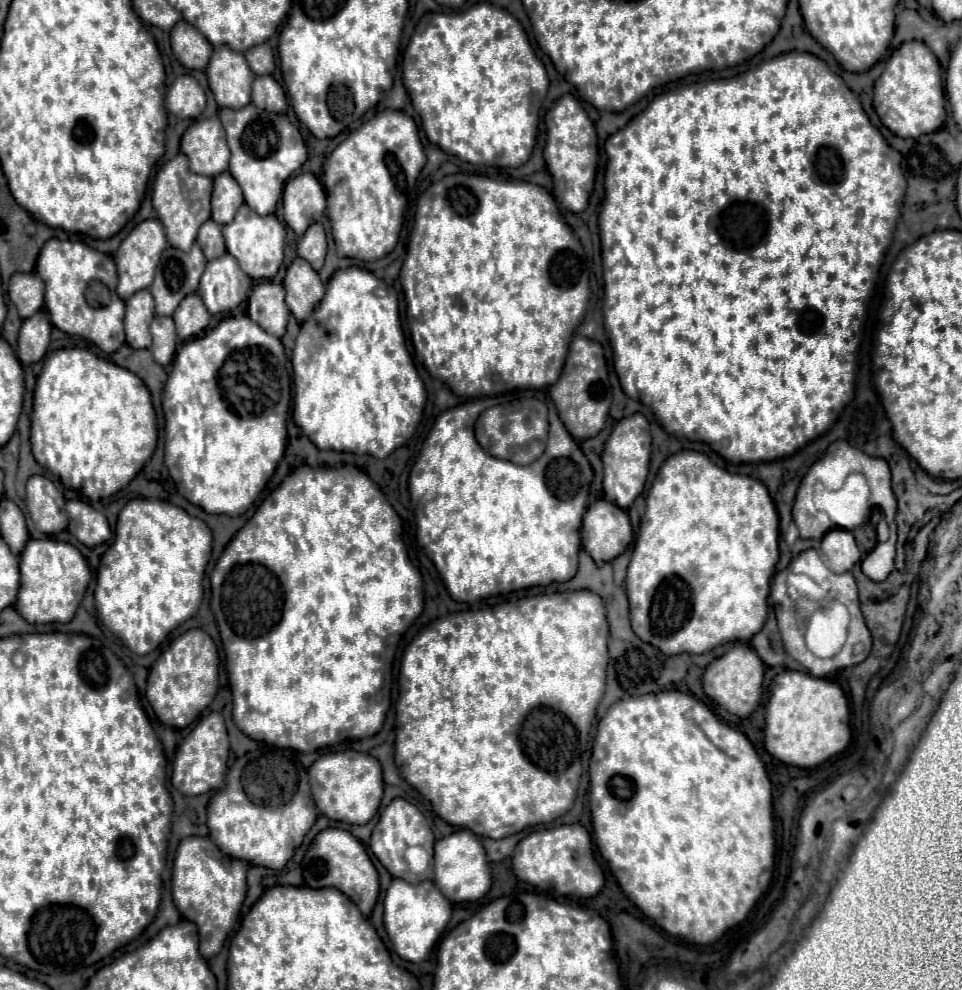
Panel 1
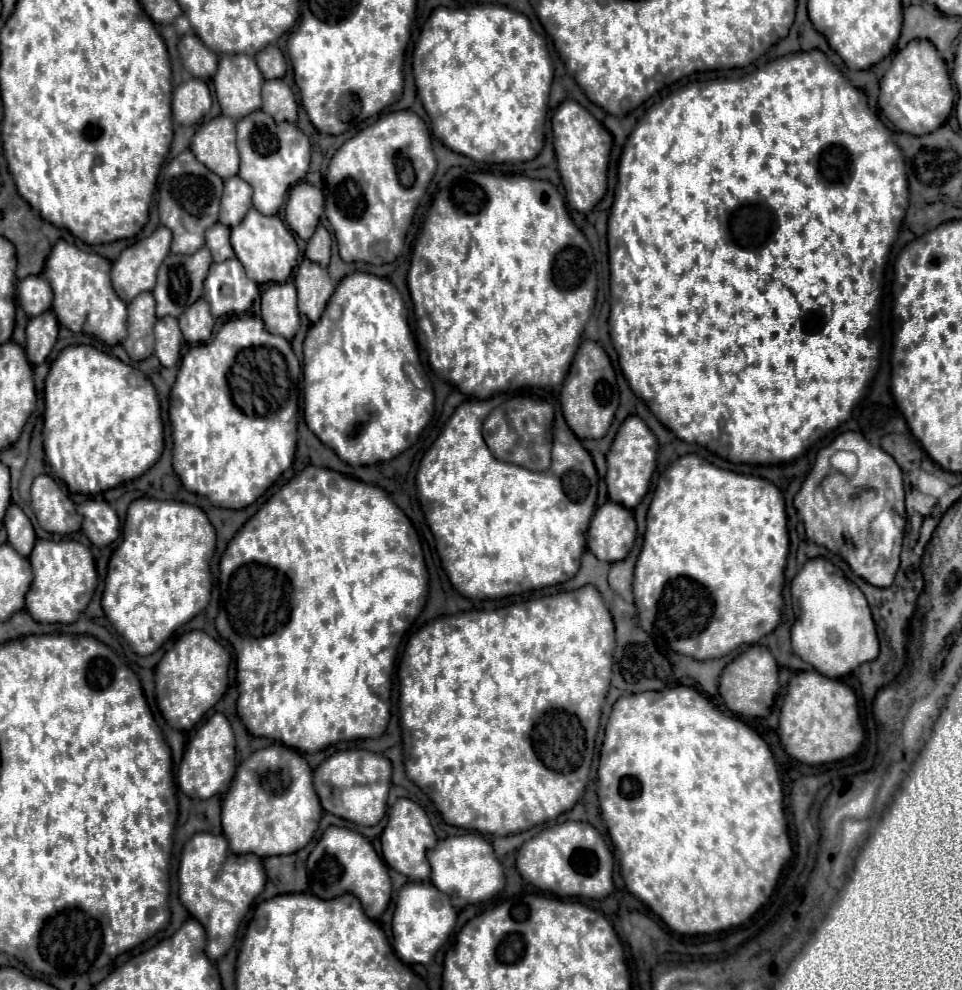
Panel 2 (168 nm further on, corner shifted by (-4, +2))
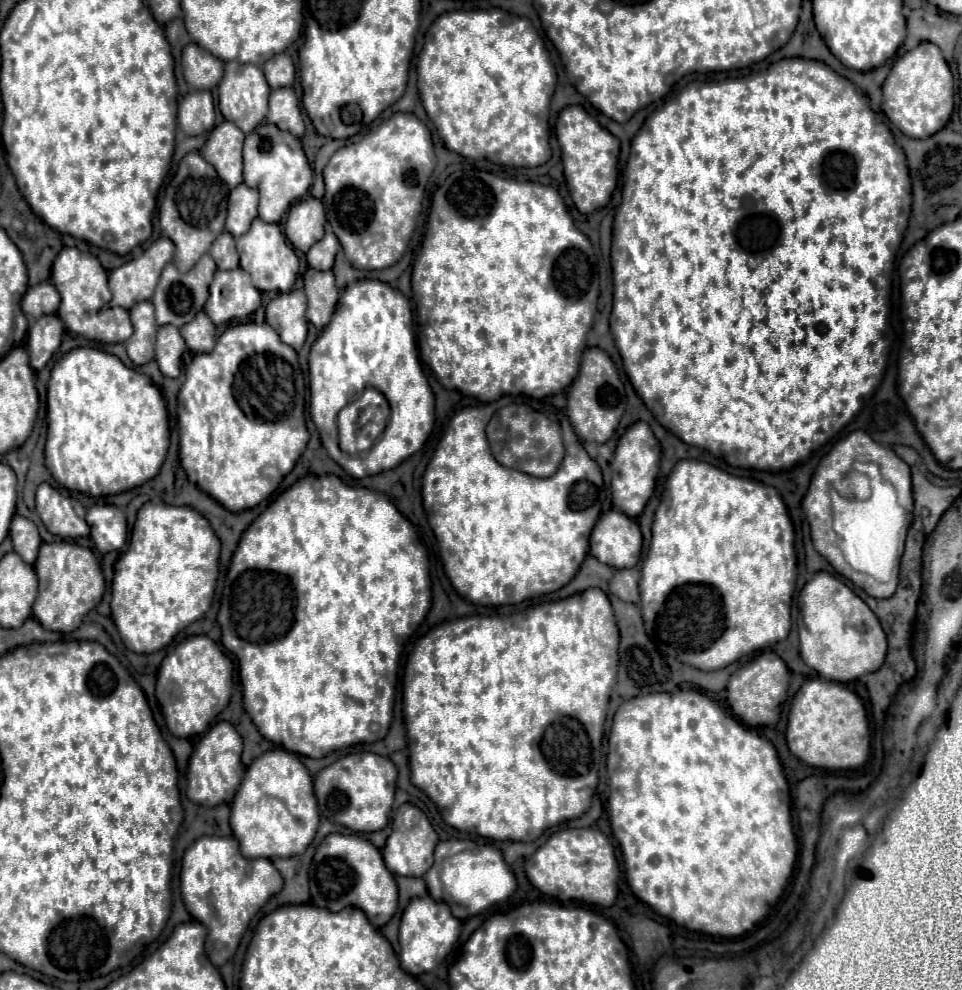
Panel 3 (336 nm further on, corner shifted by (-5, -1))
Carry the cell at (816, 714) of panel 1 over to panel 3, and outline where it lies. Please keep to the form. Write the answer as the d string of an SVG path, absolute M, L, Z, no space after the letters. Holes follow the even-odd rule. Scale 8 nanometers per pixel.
M809 678L793 698L787 724L789 750L809 766L827 770L861 768L869 756L869 724L861 698L839 682Z

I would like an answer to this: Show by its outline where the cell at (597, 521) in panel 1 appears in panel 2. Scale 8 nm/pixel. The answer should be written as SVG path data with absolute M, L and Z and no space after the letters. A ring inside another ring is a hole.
M612 501L604 503L592 515L588 527L588 549L600 561L622 561L636 539L636 521L634 513Z

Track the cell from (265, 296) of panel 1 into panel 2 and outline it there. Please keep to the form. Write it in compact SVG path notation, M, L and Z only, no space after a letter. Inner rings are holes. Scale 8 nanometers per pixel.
M274 283L262 293L262 321L270 333L294 337L300 325L294 283Z

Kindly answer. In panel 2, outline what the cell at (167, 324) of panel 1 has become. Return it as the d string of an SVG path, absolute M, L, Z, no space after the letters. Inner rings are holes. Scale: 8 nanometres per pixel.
M162 317L154 325L154 353L160 359L164 367L174 367L180 359L180 347L182 347L182 333L178 329L176 317Z

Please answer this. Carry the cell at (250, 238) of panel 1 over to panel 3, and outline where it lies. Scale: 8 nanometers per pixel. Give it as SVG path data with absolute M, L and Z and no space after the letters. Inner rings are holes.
M255 218L249 232L237 240L237 248L241 256L239 266L249 272L255 288L259 288L261 292L289 292L293 288L299 270L299 260L277 224L267 224L261 218Z

